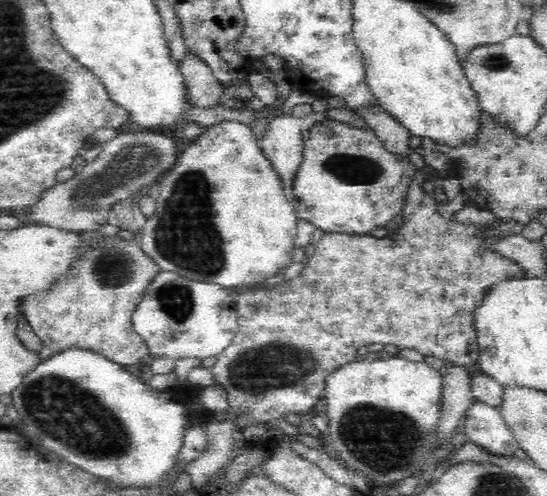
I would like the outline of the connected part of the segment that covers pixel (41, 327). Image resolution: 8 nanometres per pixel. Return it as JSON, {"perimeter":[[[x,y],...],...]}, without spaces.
{"perimeter":[[[102,236],[95,244],[76,250],[50,288],[25,298],[22,303],[25,318],[43,345],[53,351],[66,347],[89,348],[121,366],[147,361],[149,345],[133,328],[131,317],[160,270],[141,248],[139,240]]]}

